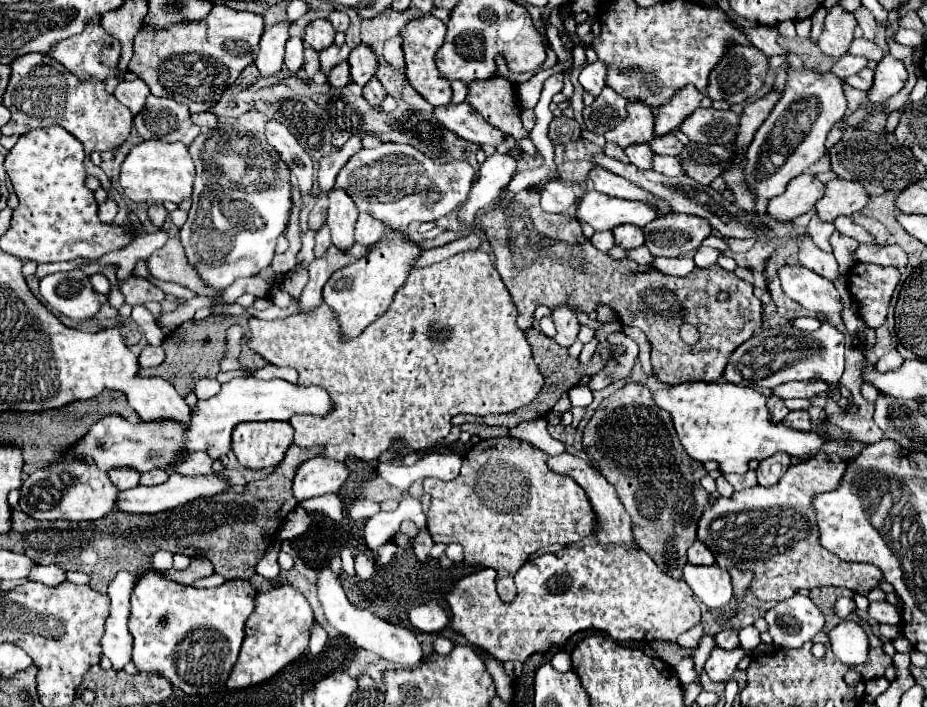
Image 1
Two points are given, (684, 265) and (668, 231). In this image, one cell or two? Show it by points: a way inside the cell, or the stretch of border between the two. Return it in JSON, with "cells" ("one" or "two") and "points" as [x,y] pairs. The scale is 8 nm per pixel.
{"cells":"two","points":[[654,256],[664,258],[679,258],[682,256],[693,255]]}

